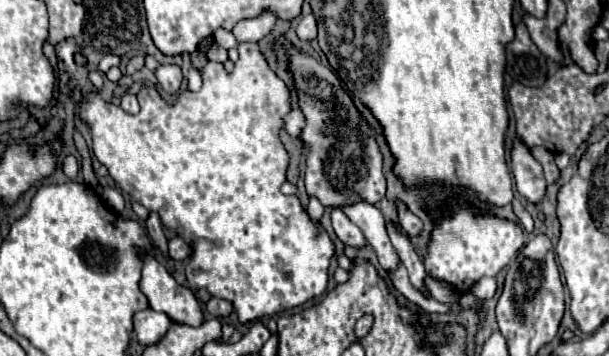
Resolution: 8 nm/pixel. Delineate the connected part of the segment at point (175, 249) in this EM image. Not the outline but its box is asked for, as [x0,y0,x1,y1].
[168,237,190,261]

